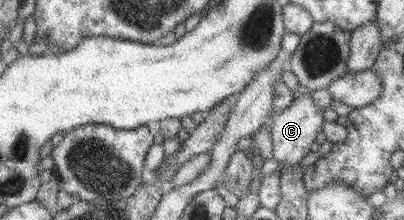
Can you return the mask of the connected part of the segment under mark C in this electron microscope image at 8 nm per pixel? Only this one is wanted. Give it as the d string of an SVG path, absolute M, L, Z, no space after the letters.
M309 94L294 95L288 106L271 113L269 136L272 146L271 158L274 158L280 169L287 169L300 164L301 159L309 152L311 143L323 124L322 110L315 105Z

